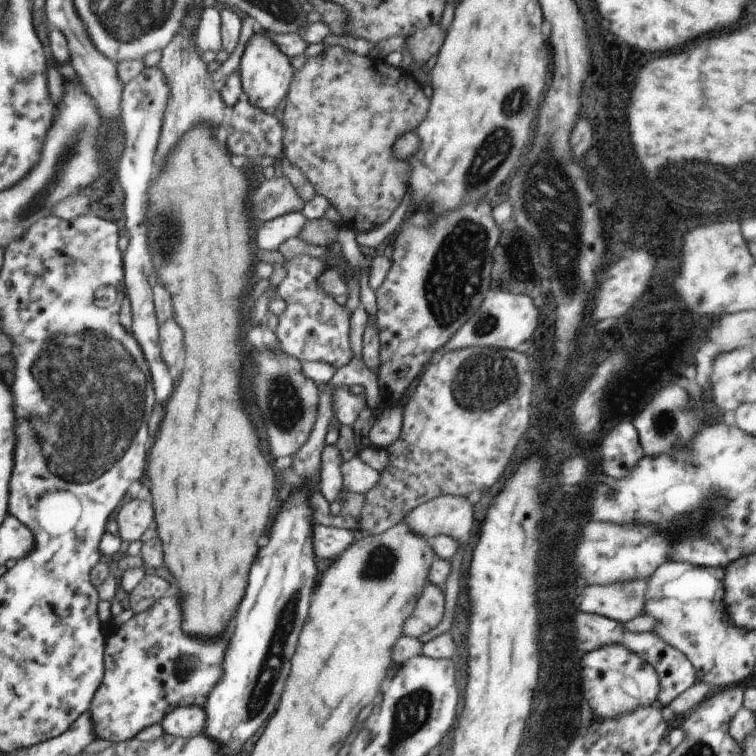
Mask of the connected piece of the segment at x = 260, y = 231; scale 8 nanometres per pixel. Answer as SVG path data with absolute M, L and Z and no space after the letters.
M291 212L287 216L265 222L255 232L255 244L257 244L257 248L261 248L265 252L279 250L279 246L285 240L297 238L301 234L305 222L307 222L307 218L303 216L303 212Z

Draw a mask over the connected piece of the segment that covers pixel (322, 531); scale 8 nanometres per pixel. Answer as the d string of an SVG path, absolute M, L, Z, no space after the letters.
M313 526L313 546L317 550L317 558L337 560L357 540L357 536L359 532L345 528Z

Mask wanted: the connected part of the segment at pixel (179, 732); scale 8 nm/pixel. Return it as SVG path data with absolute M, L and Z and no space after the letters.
M189 706L189 708L175 708L171 714L167 714L161 722L165 736L175 738L193 738L201 736L205 732L205 710Z

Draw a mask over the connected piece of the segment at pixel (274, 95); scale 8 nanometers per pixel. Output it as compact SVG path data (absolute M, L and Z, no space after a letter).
M259 32L259 34L253 34L245 42L237 74L241 78L243 96L255 108L271 112L271 108L275 108L283 100L283 96L287 92L287 84L289 84L291 74L293 74L293 68L291 68L291 58L273 42L273 38L269 34L265 34L265 32Z

